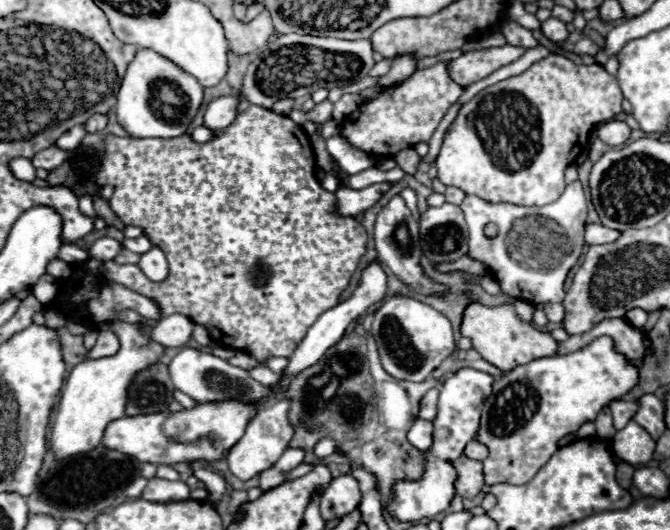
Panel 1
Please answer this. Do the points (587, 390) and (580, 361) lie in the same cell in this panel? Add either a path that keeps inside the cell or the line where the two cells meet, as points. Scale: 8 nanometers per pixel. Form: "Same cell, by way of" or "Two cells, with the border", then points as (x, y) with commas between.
Same cell, by way of (586, 374)

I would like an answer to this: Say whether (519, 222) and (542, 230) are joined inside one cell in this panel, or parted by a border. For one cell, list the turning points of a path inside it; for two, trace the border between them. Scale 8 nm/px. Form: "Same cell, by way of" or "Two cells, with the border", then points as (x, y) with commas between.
Same cell, by way of (530, 226)

